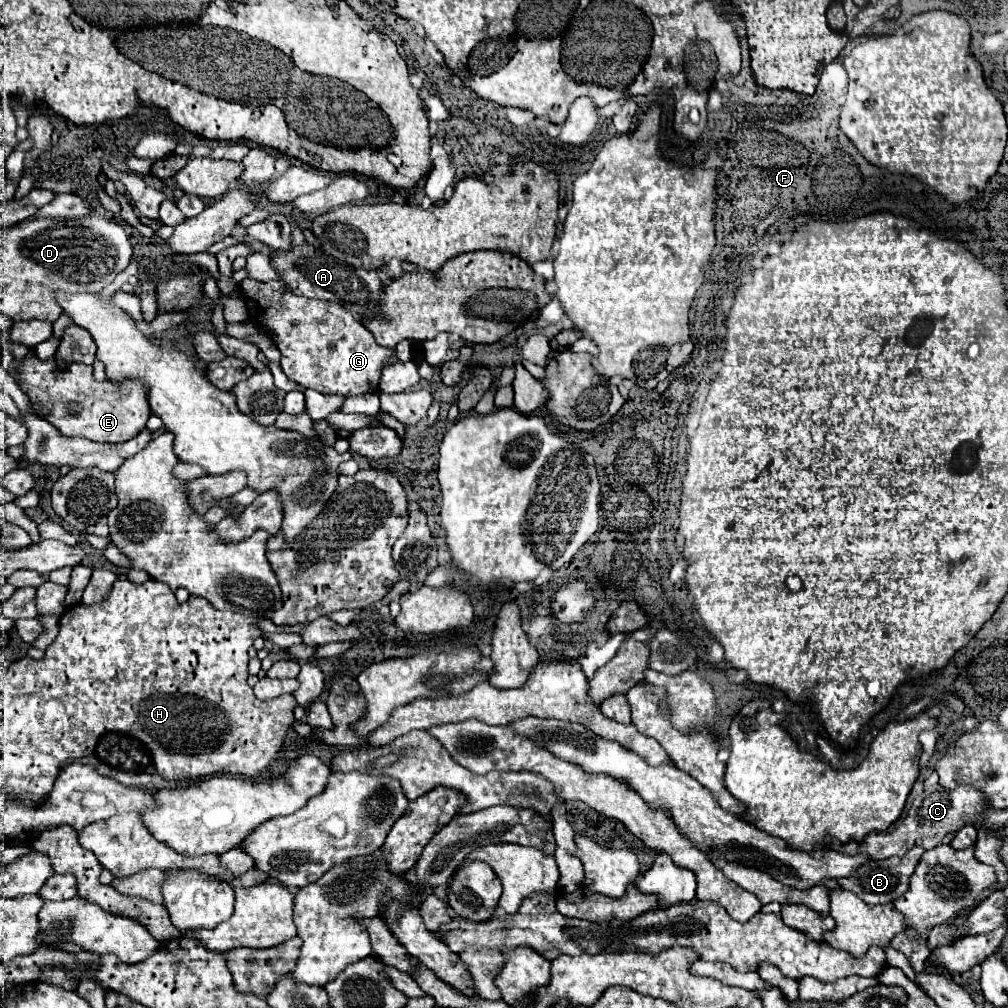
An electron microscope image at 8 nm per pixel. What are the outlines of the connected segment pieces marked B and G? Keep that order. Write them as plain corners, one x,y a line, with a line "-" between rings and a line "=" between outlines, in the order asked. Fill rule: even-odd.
913,847
901,859
889,857
883,861
867,861
851,877
839,879
839,885
871,905
891,903
909,889
909,879
923,853
923,847
=
243,279
239,287
249,307
249,319
277,335
281,369
291,381
339,397
363,397
379,391
381,371
389,359
397,359
397,351
381,347
367,327
343,309
343,305
297,297
281,281
261,283

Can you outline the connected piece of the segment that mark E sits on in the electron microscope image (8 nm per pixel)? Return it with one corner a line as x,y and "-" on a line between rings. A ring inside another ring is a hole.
31,349
31,355
27,355
23,361
17,361
17,371
19,383
23,391
29,395
29,401
33,403
33,411
39,417
43,411
43,419
55,425
65,437
85,437
97,443
129,441
145,429
147,419
151,415
145,389
139,381
99,383
93,379
91,365
73,363
69,369
63,371
57,367
55,359
41,363
-
69,401
77,401
81,405
81,411
77,415
67,409

